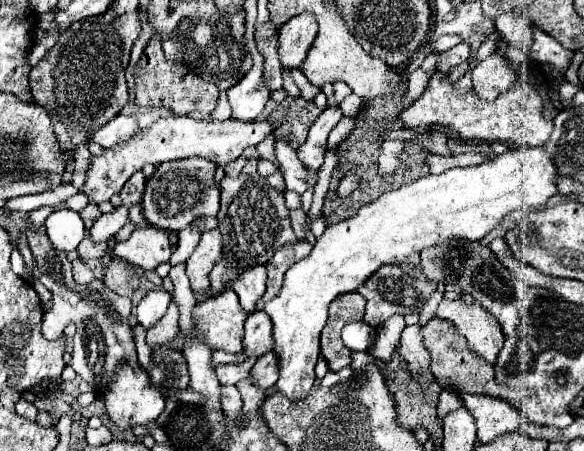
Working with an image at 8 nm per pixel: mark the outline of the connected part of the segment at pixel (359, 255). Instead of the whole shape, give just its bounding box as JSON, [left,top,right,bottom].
[264,146,568,402]

